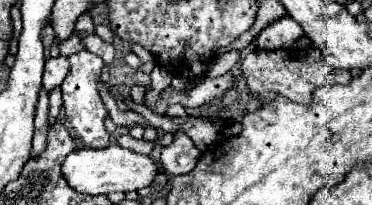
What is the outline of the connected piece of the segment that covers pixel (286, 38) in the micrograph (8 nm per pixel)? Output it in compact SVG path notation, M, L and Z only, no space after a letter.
M284 16L272 22L270 26L266 26L260 34L256 34L252 44L256 44L260 50L290 48L302 34L304 34L302 28L290 16Z

